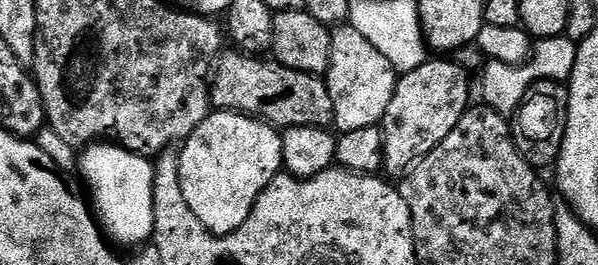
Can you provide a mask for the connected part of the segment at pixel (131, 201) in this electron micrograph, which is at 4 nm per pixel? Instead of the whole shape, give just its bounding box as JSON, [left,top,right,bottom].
[80,142,155,245]

